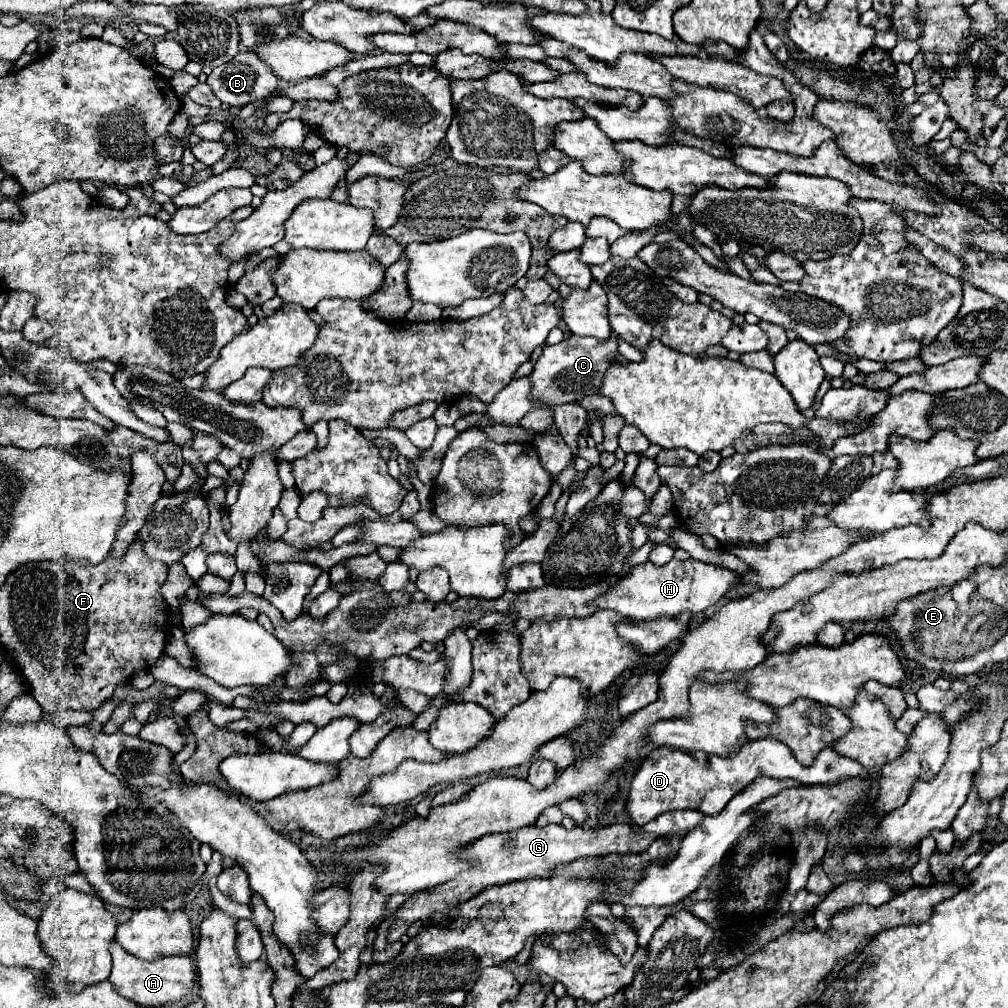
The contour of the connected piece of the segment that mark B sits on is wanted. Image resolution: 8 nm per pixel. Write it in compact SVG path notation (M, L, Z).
M240 51L230 63L224 63L220 67L216 67L206 81L214 95L230 105L230 107L244 107L248 103L262 103L264 99L270 99L272 95L276 95L282 89L282 79L278 79L274 75L274 71L270 71L270 67L266 67L266 63L262 63L262 59L258 59L258 55L254 55L252 51Z

